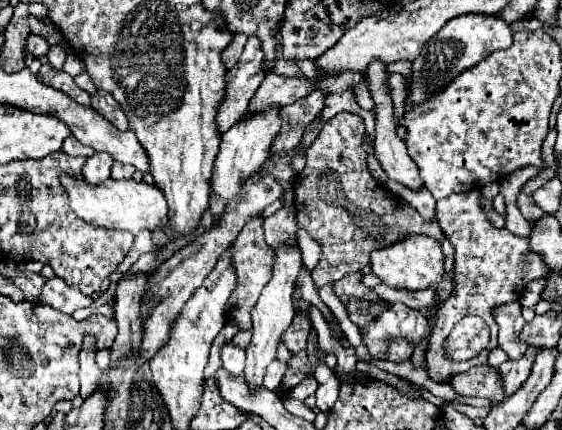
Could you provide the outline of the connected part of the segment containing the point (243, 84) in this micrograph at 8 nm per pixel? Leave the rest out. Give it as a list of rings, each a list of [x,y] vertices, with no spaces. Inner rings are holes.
[[[249,38],[239,62],[227,72],[227,94],[217,114],[221,132],[227,132],[237,120],[243,118],[249,100],[265,76],[267,74],[263,74],[263,50],[259,50],[259,38]]]

